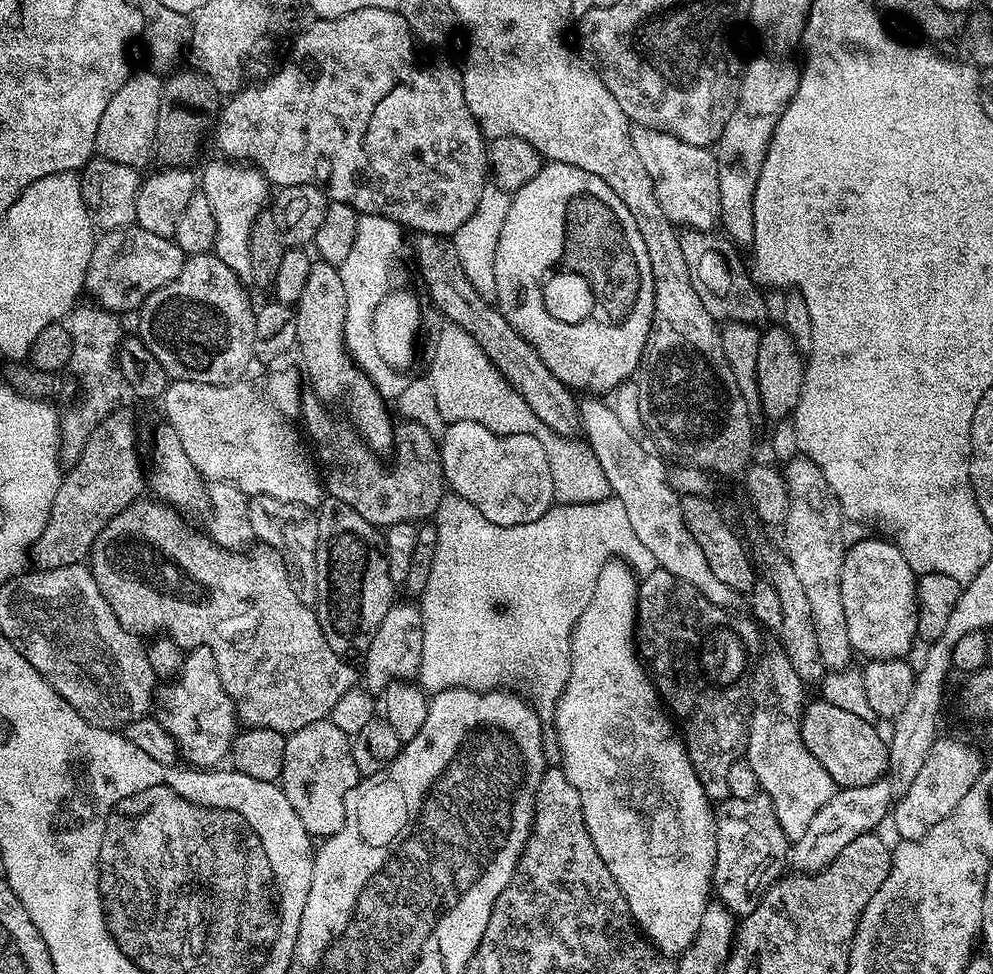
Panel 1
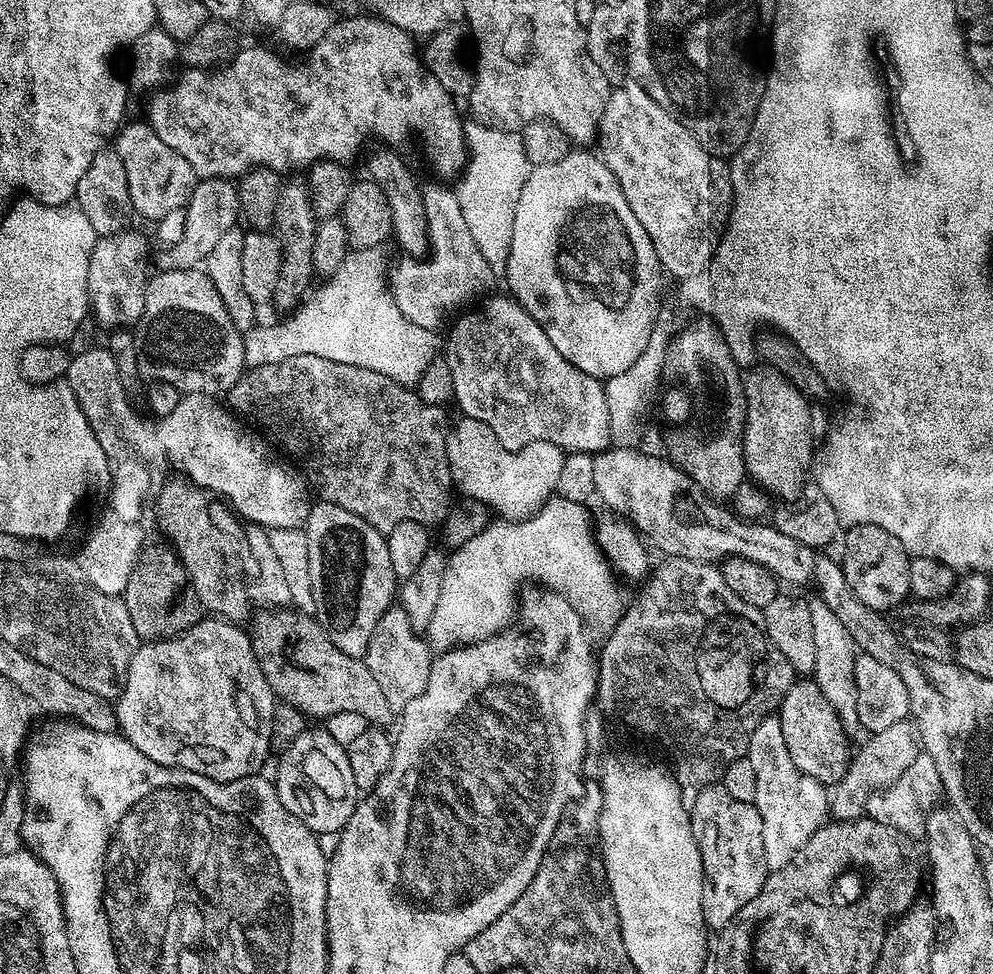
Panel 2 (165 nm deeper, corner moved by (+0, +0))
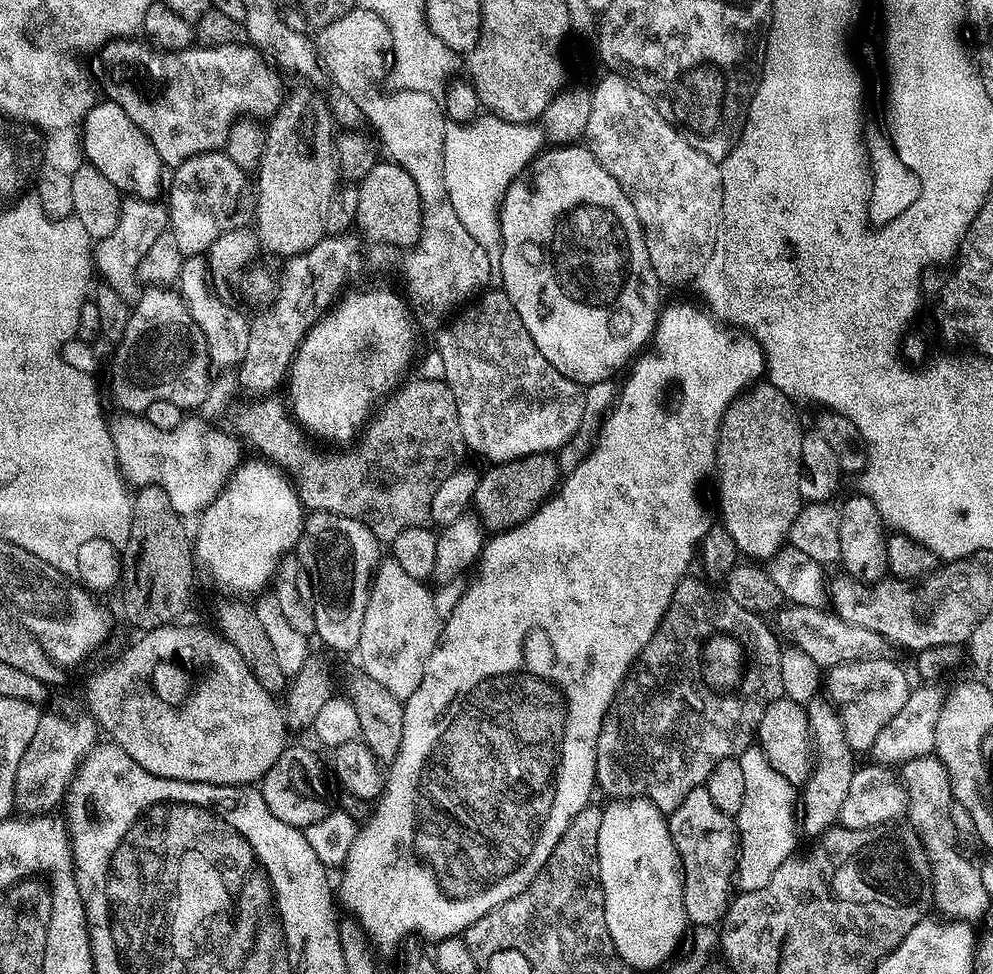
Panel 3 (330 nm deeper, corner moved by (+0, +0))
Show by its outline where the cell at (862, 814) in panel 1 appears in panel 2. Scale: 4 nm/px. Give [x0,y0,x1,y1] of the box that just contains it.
[828,723,918,821]

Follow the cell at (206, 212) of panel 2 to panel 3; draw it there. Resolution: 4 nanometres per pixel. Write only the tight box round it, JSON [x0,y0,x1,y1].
[166,150,254,258]

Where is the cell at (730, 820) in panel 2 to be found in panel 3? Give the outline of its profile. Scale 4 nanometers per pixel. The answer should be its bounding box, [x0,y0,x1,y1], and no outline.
[667,787,738,925]

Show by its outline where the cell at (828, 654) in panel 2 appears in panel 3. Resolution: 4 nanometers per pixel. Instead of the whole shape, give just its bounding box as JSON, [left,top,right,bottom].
[802,698,858,834]

